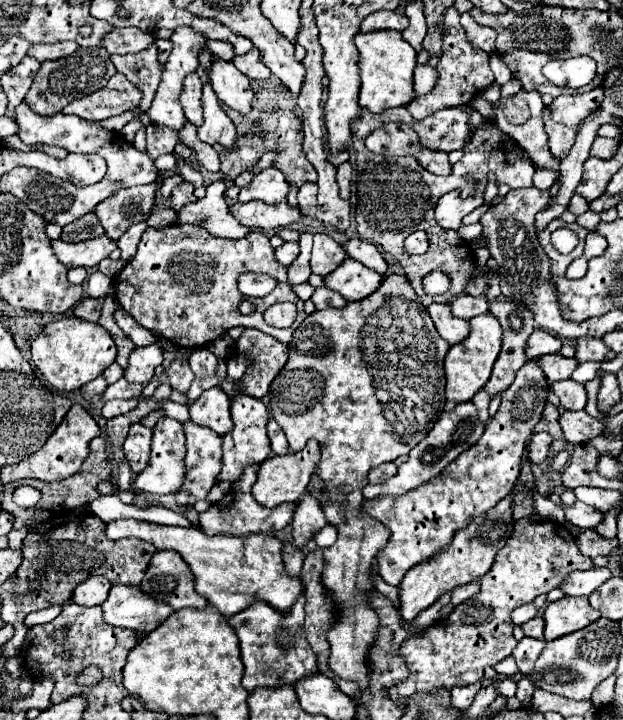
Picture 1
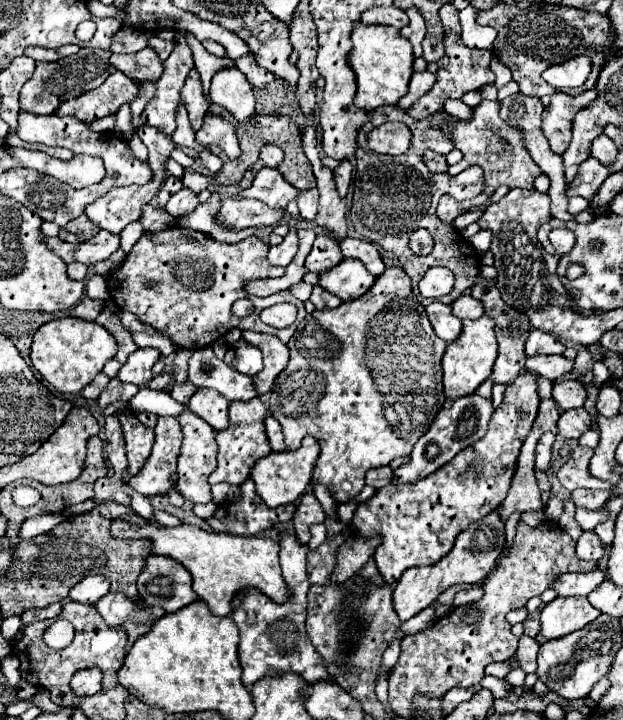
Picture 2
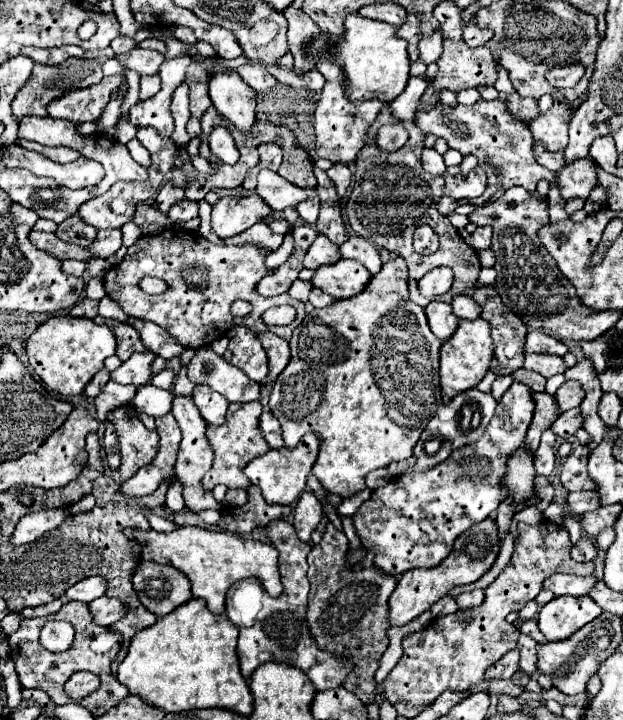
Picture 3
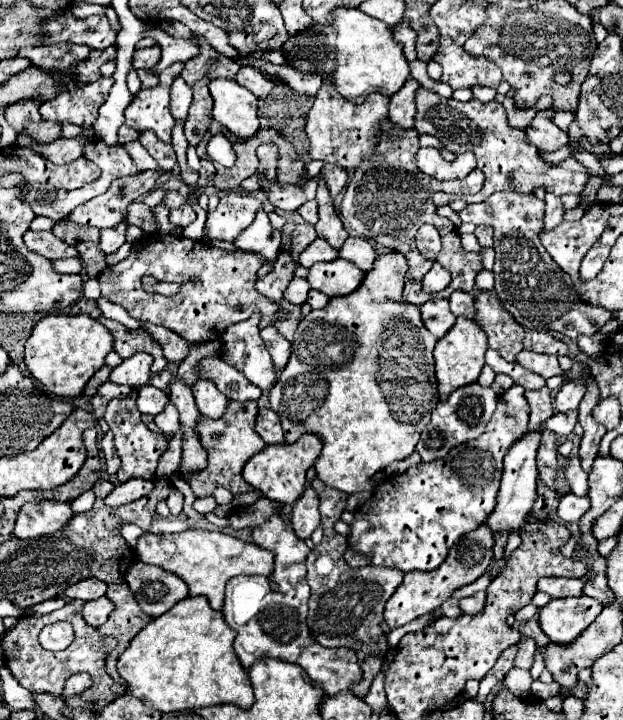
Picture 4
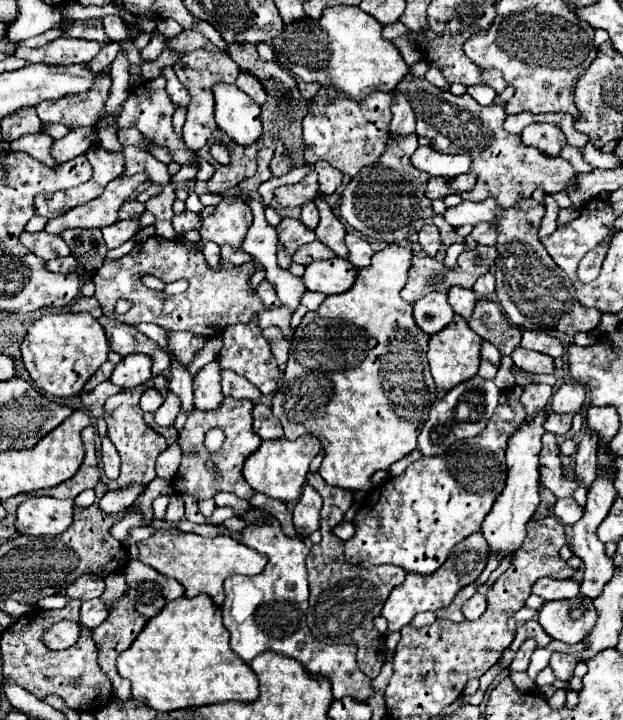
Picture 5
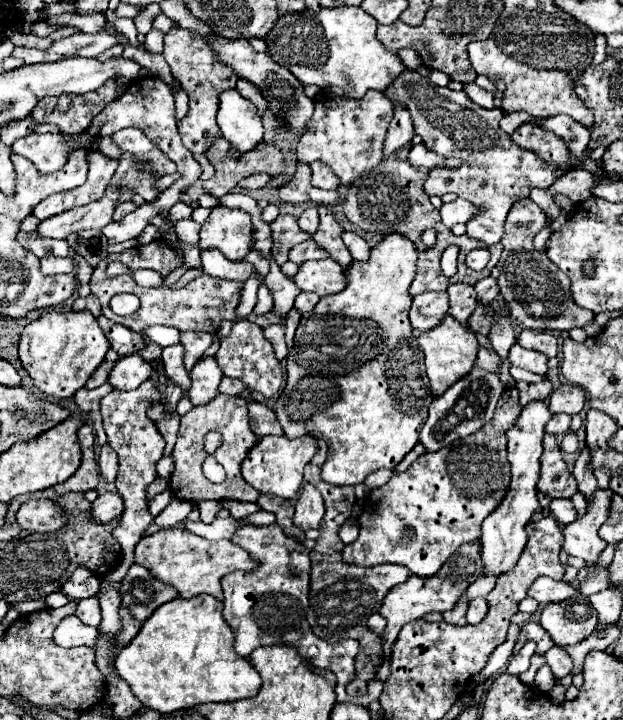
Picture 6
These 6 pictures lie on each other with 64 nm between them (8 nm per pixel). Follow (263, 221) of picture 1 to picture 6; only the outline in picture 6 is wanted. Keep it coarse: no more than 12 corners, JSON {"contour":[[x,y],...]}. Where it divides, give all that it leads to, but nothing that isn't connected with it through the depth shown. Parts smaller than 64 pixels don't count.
{"contour":[[216,206],[200,230],[200,248],[230,260],[250,248],[250,214]]}

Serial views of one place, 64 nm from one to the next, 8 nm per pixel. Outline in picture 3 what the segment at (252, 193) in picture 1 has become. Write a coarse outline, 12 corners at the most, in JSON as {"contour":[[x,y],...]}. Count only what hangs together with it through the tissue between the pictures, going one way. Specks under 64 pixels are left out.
{"contour":[[258,172],[258,194],[272,210],[284,210],[316,194],[296,188],[278,172]]}

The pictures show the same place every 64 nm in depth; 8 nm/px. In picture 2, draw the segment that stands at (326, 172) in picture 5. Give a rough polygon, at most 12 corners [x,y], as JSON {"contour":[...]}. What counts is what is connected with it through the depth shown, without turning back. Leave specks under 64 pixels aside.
{"contour":[[344,160],[334,170],[334,180],[340,196],[348,194],[352,166]]}

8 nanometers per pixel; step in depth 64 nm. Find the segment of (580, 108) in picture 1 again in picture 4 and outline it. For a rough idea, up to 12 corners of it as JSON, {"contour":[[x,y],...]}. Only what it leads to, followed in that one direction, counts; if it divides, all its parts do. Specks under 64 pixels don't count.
{"contour":[[554,110],[534,116],[528,142],[554,152],[568,144],[568,134],[554,122]]}

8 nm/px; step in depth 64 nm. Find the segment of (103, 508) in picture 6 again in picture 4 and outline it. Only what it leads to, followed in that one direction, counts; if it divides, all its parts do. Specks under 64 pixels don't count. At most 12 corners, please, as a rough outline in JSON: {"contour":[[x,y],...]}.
{"contour":[[132,478],[106,496],[108,506],[134,502],[154,488],[154,478]]}

